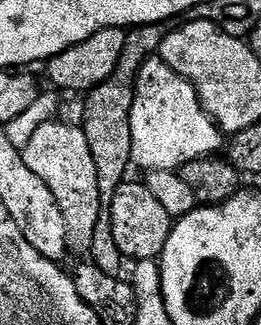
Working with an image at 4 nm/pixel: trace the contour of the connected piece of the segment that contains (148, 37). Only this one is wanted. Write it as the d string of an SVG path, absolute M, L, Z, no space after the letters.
M163 24L141 25L128 33L126 47L122 51L122 59L118 59L118 67L114 67L114 75L102 83L98 83L87 94L88 102L84 105L84 121L82 128L86 135L86 143L90 143L90 155L94 155L94 167L98 167L98 195L101 211L98 215L98 227L94 230L94 243L90 254L91 264L102 267L106 275L120 277L120 268L126 265L126 259L118 251L118 243L114 243L112 230L112 200L114 191L129 176L128 169L132 165L132 114L130 98L134 93L136 77L145 61L159 50L164 41L166 29Z

